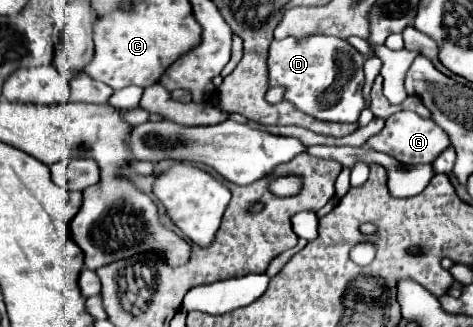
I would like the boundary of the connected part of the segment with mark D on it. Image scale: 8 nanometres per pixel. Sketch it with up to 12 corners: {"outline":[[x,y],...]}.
{"outline":[[329,35],[275,39],[269,87],[319,121],[355,123],[363,55]]}

